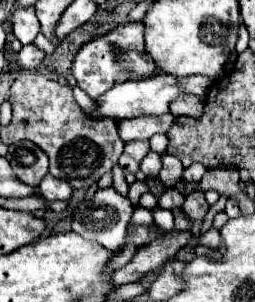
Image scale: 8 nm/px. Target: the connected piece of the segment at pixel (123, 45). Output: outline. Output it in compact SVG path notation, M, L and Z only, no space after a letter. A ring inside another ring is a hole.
M120 23L108 35L92 39L76 53L76 59L72 63L72 75L76 77L78 87L86 91L92 99L100 97L112 85L122 83L126 79L152 77L154 69L156 69L154 61L148 59L148 53L144 51L144 25L142 23Z

